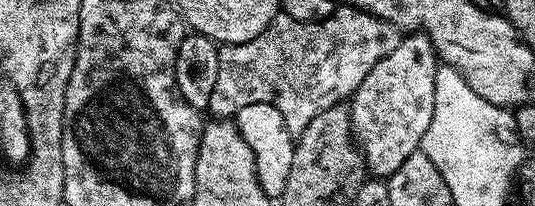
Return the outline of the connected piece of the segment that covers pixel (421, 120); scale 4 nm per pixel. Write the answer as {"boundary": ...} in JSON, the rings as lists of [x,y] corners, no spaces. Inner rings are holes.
{"boundary":[[[420,32],[410,33],[402,37],[395,53],[401,56],[387,56],[367,72],[349,106],[354,139],[365,157],[368,173],[373,176],[394,174],[407,156],[420,150],[427,124],[431,124],[431,112],[435,110],[435,72],[439,59],[429,37]]]}

